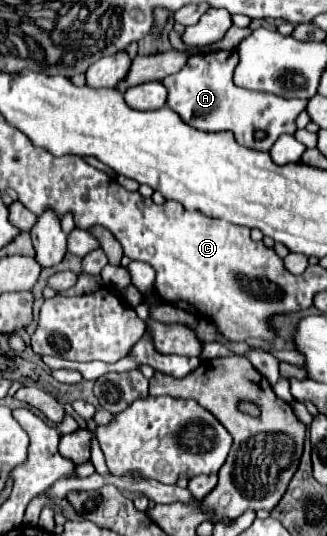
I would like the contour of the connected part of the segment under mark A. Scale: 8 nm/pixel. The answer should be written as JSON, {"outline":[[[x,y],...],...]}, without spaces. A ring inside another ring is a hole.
{"outline":[[[219,50],[219,52],[191,56],[177,74],[171,74],[161,80],[167,88],[167,106],[197,130],[207,130],[207,132],[229,130],[235,134],[241,146],[255,150],[269,150],[281,134],[295,132],[295,118],[299,112],[305,110],[307,100],[297,100],[297,98],[285,100],[281,96],[237,88],[231,80],[235,64],[237,64],[235,50],[233,52]],[[257,128],[267,132],[267,138],[263,142],[257,142],[253,138],[253,130]]]}

